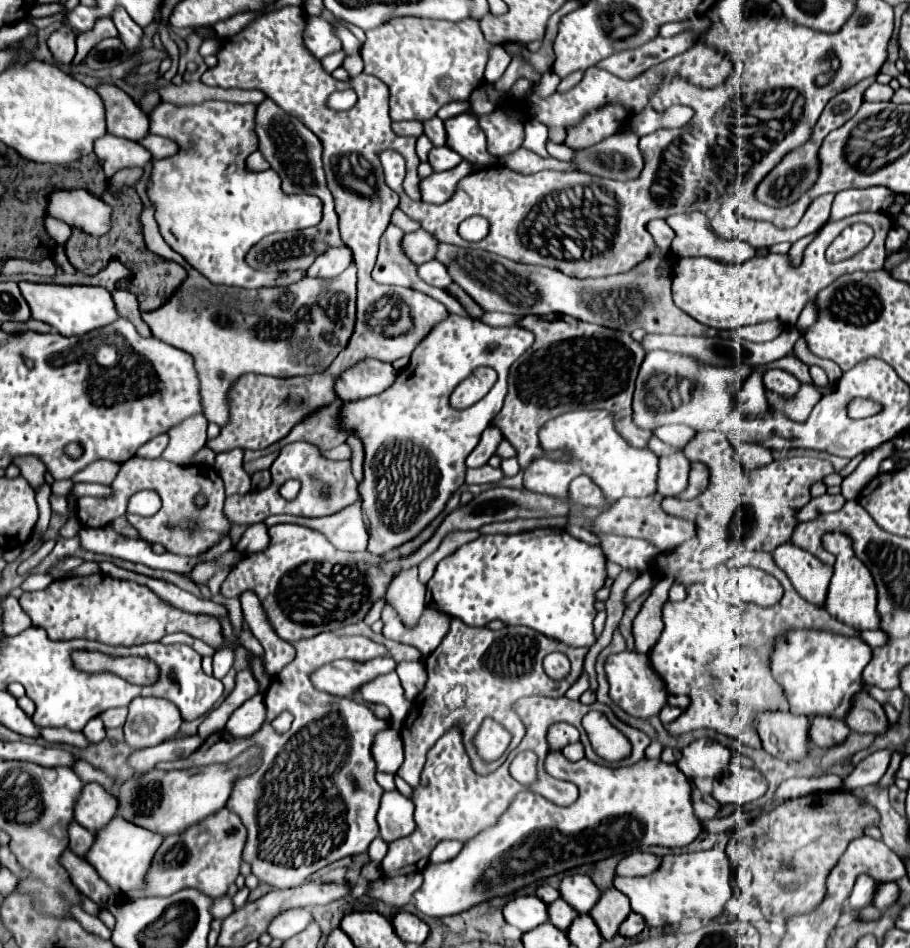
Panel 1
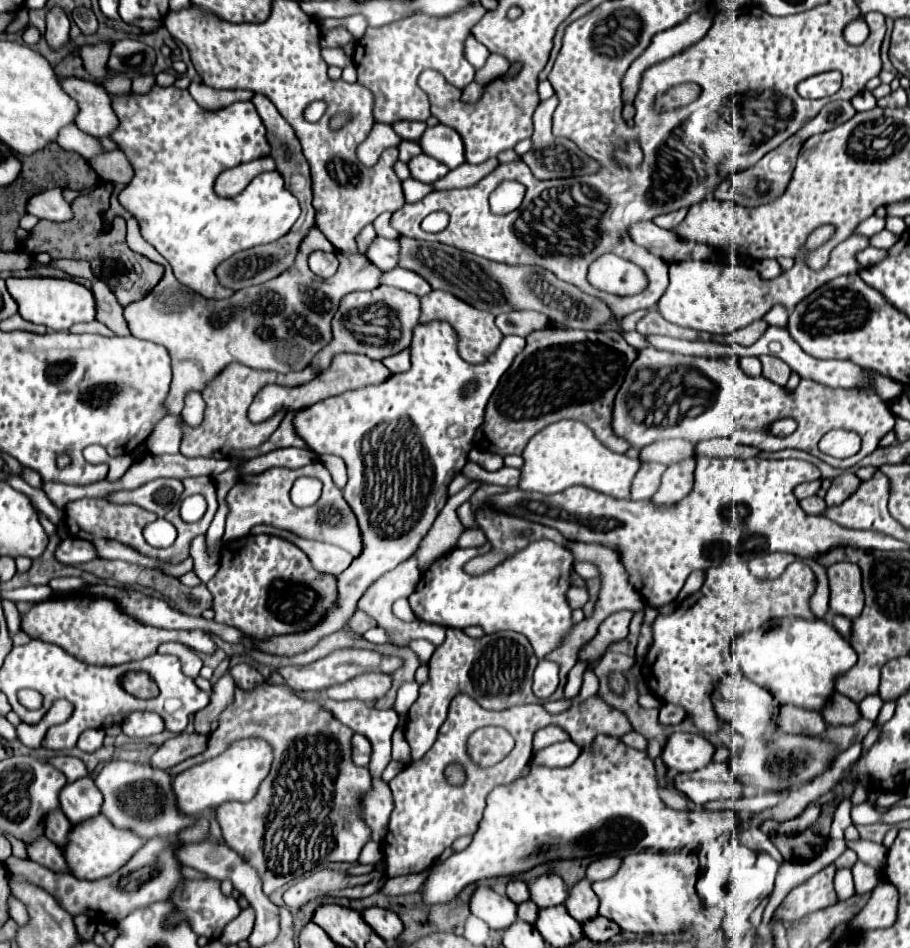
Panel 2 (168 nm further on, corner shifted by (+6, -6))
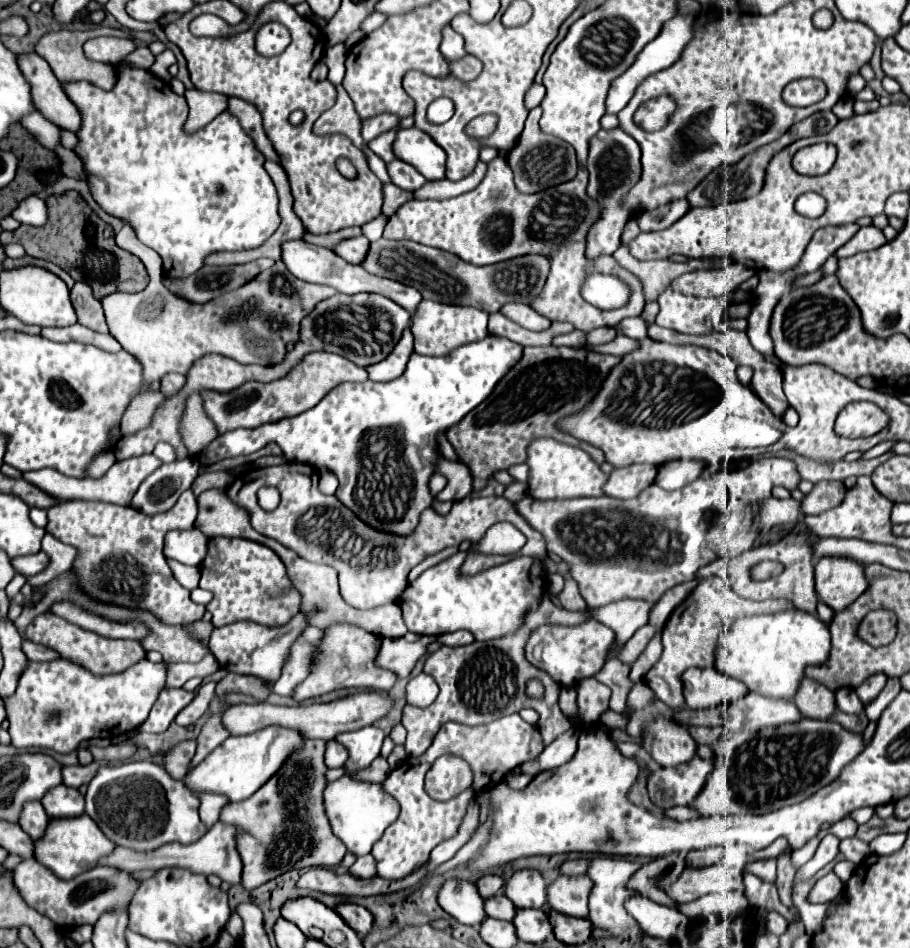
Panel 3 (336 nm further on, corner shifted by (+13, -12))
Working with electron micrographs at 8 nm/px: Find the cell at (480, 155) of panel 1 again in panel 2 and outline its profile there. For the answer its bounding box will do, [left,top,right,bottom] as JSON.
[419,124,465,170]

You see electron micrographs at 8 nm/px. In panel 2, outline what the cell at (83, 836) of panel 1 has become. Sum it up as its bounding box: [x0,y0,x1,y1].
[45,810,71,846]

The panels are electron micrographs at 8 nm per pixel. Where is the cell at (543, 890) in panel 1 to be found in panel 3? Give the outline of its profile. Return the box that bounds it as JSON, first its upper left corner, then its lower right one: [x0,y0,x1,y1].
[476,874,504,898]

